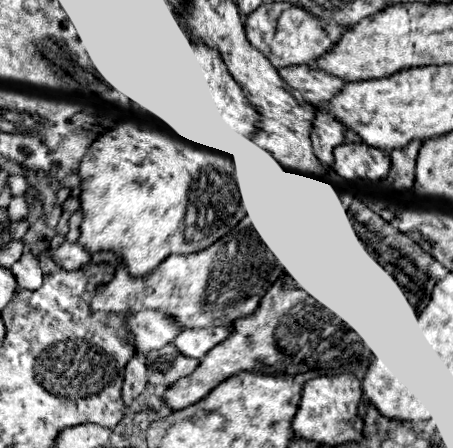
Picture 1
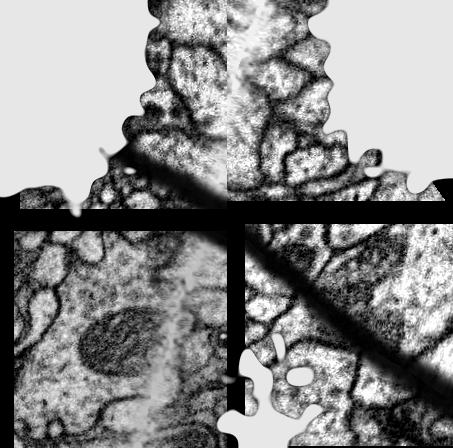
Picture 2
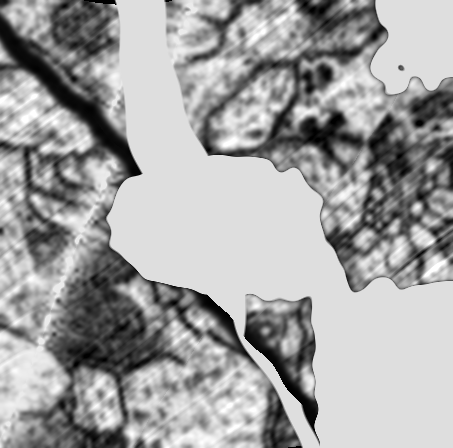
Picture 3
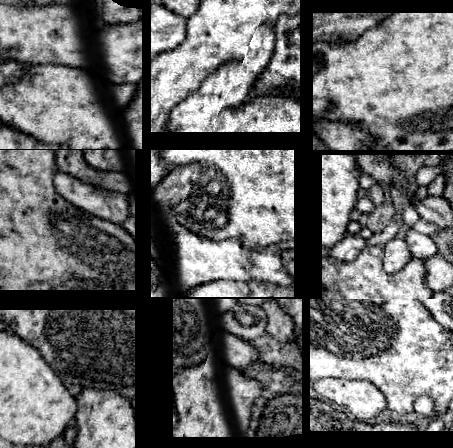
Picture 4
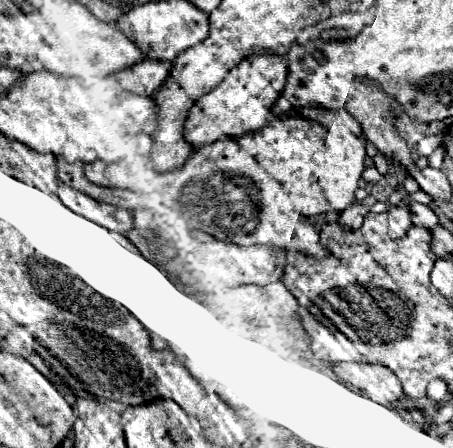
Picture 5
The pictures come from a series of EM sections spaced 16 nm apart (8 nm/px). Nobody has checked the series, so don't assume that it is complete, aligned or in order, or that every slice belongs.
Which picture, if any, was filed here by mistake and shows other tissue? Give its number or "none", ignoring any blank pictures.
none

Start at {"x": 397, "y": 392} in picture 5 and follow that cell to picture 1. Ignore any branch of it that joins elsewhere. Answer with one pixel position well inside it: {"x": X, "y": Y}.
{"x": 89, "y": 436}

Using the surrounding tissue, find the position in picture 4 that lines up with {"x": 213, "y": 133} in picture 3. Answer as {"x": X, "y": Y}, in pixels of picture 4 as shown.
{"x": 178, "y": 125}

